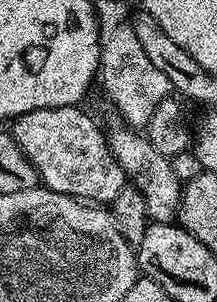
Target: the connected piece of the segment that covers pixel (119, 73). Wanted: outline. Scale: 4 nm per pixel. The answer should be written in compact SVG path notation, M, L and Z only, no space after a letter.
M130 23L115 25L108 33L106 30L99 46L98 76L101 81L103 77L103 89L107 92L107 97L111 100L112 107L116 109L112 110L117 114L119 120L128 127L146 127L149 119L153 119L153 111L157 111L160 103L166 97L172 96L173 93L169 79L165 79L165 74L157 71L157 67L153 67L149 55L145 55L144 49L141 48L141 42L137 39L137 31L133 31Z

